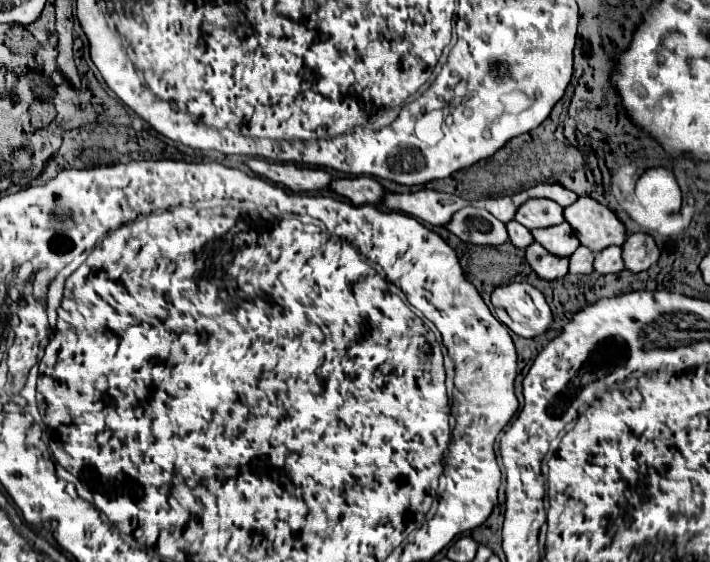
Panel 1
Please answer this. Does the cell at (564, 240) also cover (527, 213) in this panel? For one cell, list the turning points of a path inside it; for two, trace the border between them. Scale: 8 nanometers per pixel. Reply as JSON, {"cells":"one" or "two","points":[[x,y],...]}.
{"cells":"two","points":[[531,231],[542,228],[550,228],[550,226],[557,226],[558,224],[561,224],[565,221]]}

